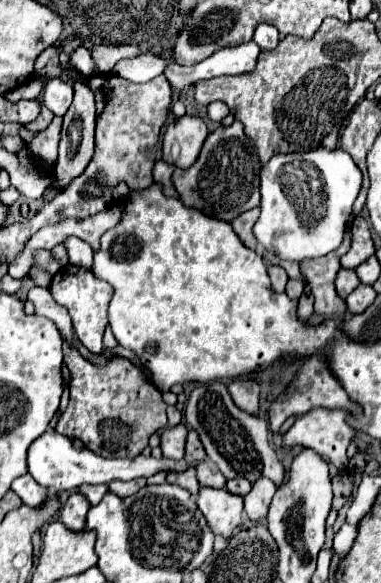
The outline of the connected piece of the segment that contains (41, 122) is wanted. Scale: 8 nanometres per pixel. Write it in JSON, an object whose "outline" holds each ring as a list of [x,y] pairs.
{"outline":[[[41,105],[41,115],[39,115],[33,123],[27,123],[27,125],[25,125],[25,129],[33,131],[33,133],[39,133],[39,131],[43,131],[43,129],[51,123],[51,119],[53,119],[53,113]]]}

